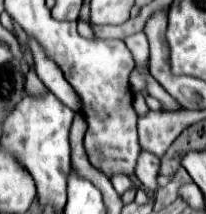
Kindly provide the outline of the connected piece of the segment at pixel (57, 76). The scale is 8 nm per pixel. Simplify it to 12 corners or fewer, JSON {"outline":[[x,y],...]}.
{"outline":[[33,38],[37,76],[73,112],[79,112],[77,94],[61,70],[41,52]]}

